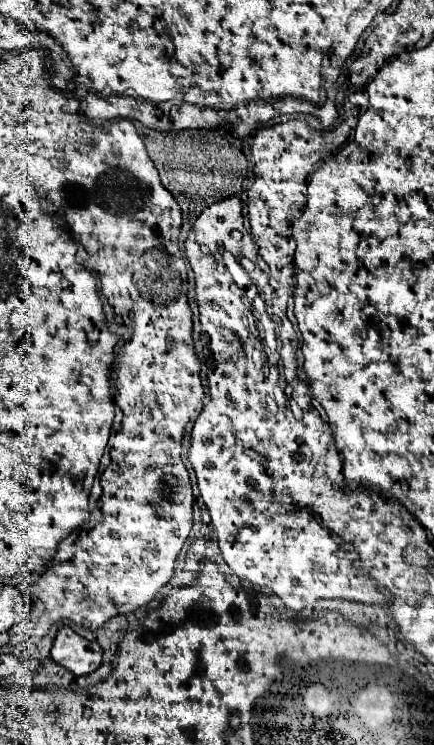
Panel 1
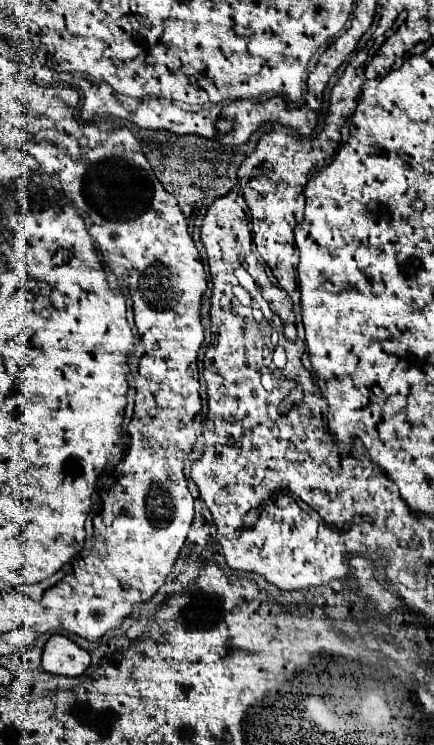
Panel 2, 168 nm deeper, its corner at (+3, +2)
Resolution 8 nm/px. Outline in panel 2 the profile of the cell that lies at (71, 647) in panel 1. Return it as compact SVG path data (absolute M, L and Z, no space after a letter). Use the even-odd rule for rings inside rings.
M52 635L42 653L42 669L52 675L80 677L90 665L90 655L64 635Z

